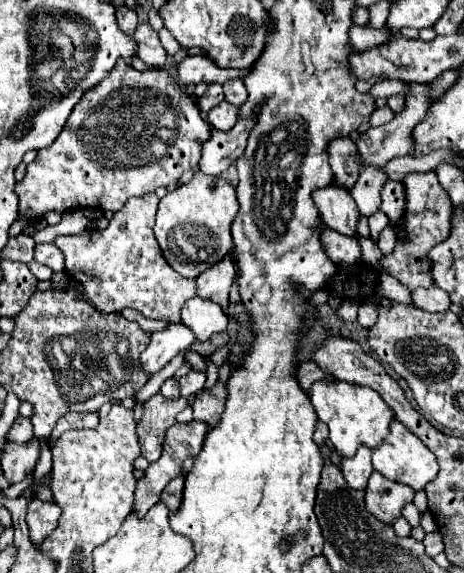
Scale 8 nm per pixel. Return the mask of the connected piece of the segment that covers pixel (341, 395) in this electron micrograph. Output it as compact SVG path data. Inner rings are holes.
M340 380L314 382L314 386L310 388L310 400L318 418L328 424L328 438L336 452L342 456L354 456L354 452L362 444L370 448L380 446L390 432L390 422L394 420L394 410L384 402L384 398L376 390L358 384L348 384Z

